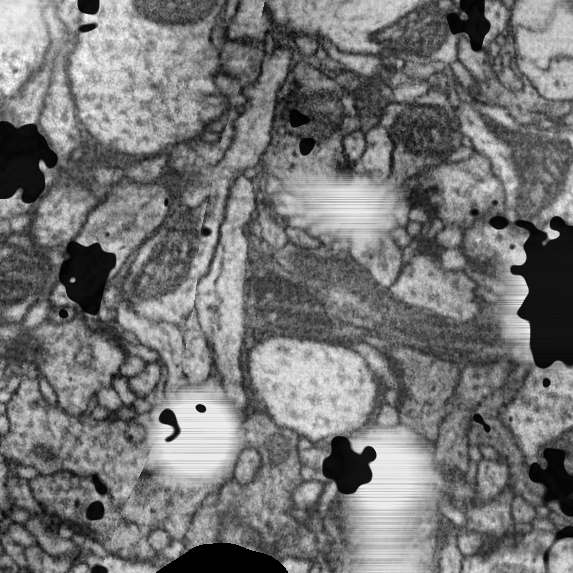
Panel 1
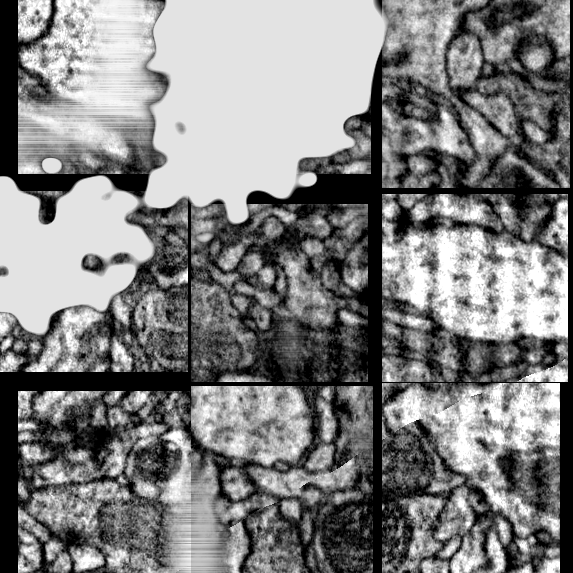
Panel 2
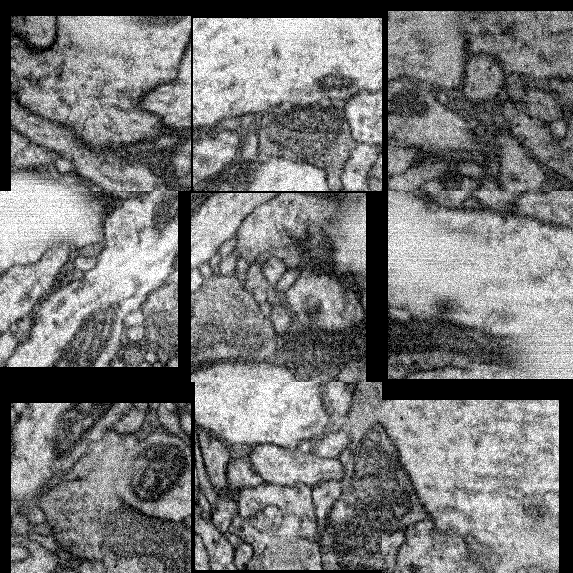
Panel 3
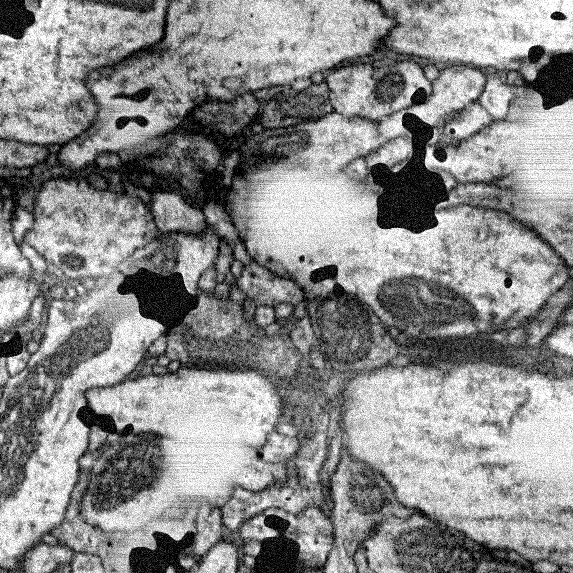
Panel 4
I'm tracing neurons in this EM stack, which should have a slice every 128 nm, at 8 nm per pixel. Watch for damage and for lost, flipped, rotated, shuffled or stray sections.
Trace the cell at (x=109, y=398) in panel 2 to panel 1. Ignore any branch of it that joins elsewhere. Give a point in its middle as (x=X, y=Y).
(x=53, y=348)

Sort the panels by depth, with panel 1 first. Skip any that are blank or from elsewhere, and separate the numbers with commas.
1, 2, 3, 4

